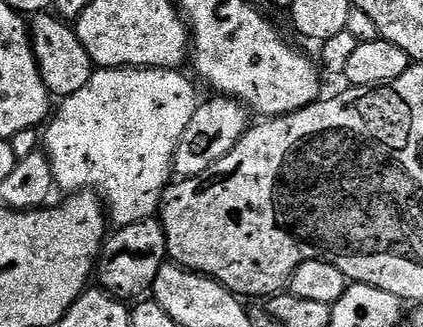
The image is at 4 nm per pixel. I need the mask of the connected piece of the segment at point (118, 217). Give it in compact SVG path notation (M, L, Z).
M97 68L95 72L93 72L92 78L90 79L90 83L86 83L86 87L82 87L82 91L74 91L74 95L70 95L69 97L63 98L59 102L58 108L55 110L54 116L47 122L46 132L43 134L42 141L46 146L46 152L48 154L48 158L50 159L50 167L52 168L52 174L54 175L54 179L56 180L56 189L62 191L65 189L65 194L71 195L73 193L83 193L85 191L95 191L102 198L105 206L107 216L110 218L111 224L113 221L113 226L119 227L121 225L129 225L130 223L138 223L139 221L147 221L149 219L155 218L157 216L158 210L162 204L162 198L164 196L165 189L168 188L170 184L170 178L173 176L174 170L172 168L172 160L174 159L174 155L178 151L178 143L182 139L183 133L186 131L186 127L190 124L190 119L194 116L194 111L196 110L196 106L198 104L198 96L196 97L196 89L192 86L193 78L191 76L183 77L183 72L180 69L102 69Z

